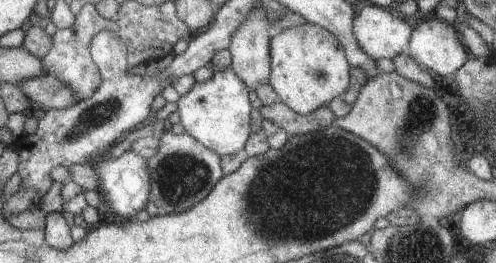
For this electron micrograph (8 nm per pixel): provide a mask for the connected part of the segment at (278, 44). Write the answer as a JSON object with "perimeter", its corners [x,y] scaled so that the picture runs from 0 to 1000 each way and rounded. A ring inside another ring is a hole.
{"perimeter":[[[623,84],[550,122],[544,144],[544,232],[542,323],[554,342],[563,384],[607,437],[635,426],[639,411],[667,392],[704,331],[708,255],[677,129]]]}

